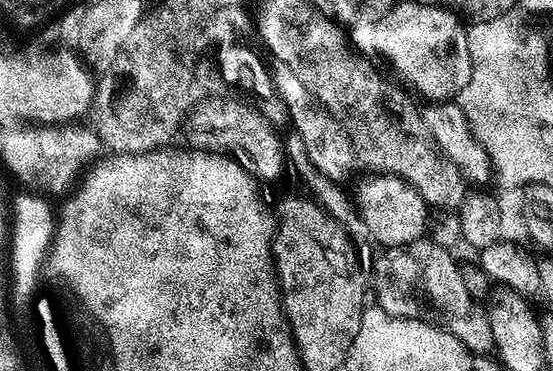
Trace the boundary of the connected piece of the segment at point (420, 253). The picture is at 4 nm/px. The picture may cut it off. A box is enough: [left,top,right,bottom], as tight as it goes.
[370,239,493,353]

